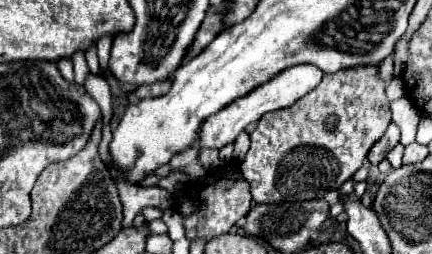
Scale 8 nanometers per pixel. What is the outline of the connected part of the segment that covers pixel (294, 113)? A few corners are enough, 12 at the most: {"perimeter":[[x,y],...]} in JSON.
{"perimeter":[[377,65],[263,115],[255,203],[323,199],[391,123]]}

